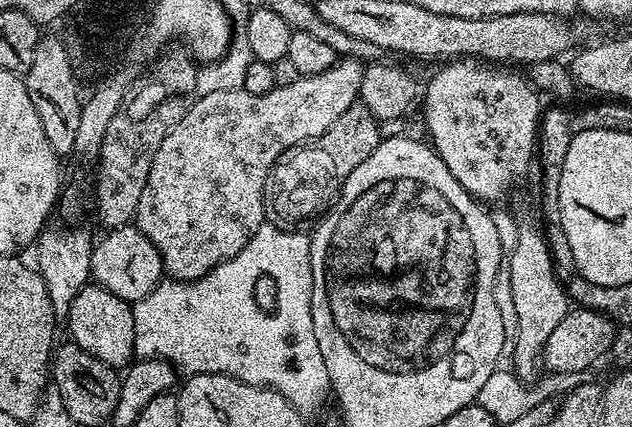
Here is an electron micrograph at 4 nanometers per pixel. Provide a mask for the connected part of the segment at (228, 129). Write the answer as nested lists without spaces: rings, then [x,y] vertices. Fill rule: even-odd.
[[[342,57],[334,66],[327,68],[327,72],[319,72],[315,76],[302,76],[295,80],[295,84],[274,86],[271,92],[267,92],[263,96],[251,96],[251,92],[241,89],[198,97],[183,116],[183,120],[179,120],[179,124],[175,124],[175,128],[171,128],[171,132],[167,132],[163,144],[159,144],[159,152],[155,152],[155,160],[151,160],[151,172],[147,172],[147,184],[143,184],[143,196],[139,196],[139,208],[135,219],[136,227],[158,250],[164,266],[164,273],[170,279],[178,282],[193,282],[196,278],[207,276],[207,272],[211,272],[219,264],[239,256],[239,252],[243,252],[243,248],[249,243],[251,236],[255,236],[259,227],[266,225],[263,188],[273,165],[277,163],[281,155],[289,150],[302,144],[308,144],[314,138],[323,137],[331,128],[331,124],[335,124],[335,120],[339,120],[339,116],[343,116],[343,112],[347,112],[347,108],[355,105],[361,97],[364,71],[365,66],[356,59]]]

